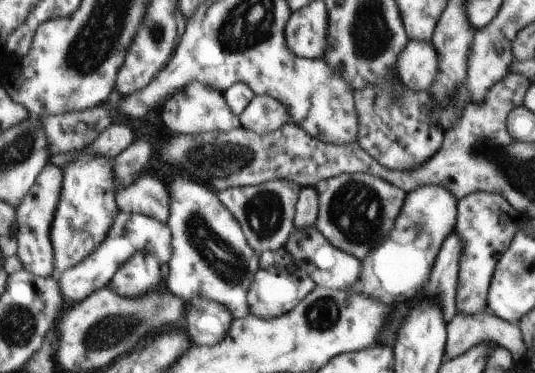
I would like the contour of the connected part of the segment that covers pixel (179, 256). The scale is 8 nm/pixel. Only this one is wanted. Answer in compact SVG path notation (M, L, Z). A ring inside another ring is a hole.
M178 174L176 180L170 182L169 196L170 216L168 216L167 224L172 230L173 256L168 263L170 272L168 272L166 284L170 292L180 296L188 305L196 304L202 298L219 302L232 313L234 319L250 316L250 306L248 306L246 296L254 280L254 274L258 272L259 258L255 250L250 248L236 218L220 202L213 188L208 188L186 175Z

